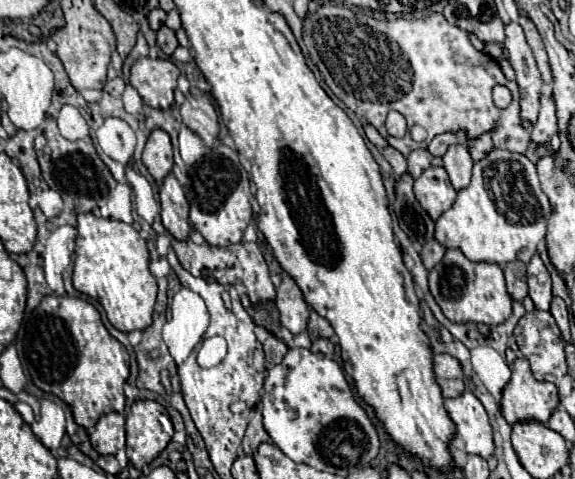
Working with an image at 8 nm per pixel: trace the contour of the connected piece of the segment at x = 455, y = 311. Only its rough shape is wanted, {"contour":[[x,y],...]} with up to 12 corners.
{"contour":[[447,250],[429,290],[455,324],[503,324],[497,264]]}

